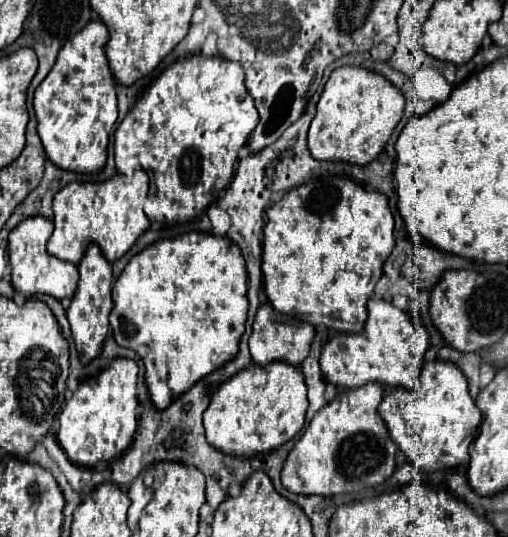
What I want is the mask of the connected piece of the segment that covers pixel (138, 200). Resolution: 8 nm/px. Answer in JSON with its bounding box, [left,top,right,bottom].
[47,168,149,264]

